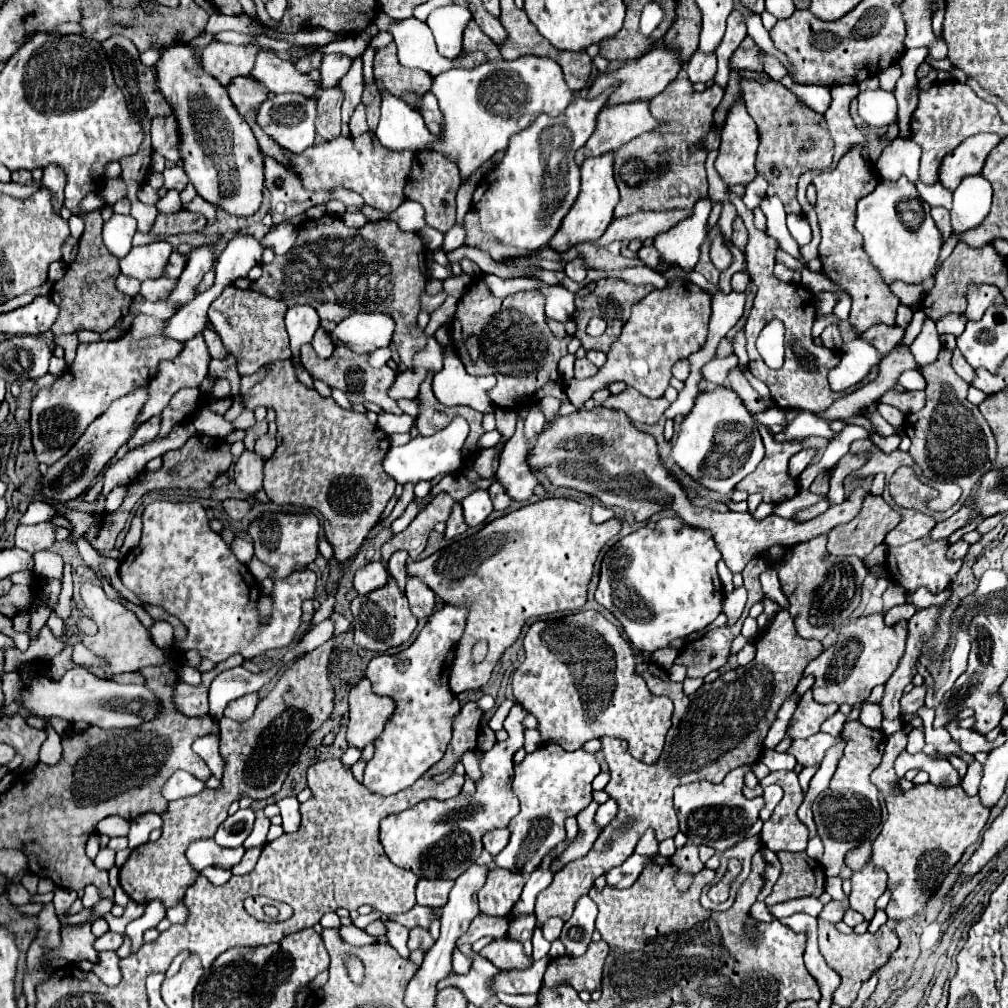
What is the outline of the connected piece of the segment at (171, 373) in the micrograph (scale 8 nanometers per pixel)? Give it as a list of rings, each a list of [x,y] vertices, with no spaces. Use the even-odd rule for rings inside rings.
[[[196,335],[186,341],[184,351],[176,359],[160,363],[160,371],[150,383],[152,391],[148,391],[148,403],[144,403],[144,411],[140,411],[140,423],[160,415],[176,391],[184,387],[198,387],[204,375],[208,375],[208,361],[208,347],[202,335]]]

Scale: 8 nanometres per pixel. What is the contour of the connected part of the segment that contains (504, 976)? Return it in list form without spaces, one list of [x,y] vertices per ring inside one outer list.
[[[548,957],[534,961],[524,971],[502,971],[500,975],[492,977],[490,990],[494,993],[536,993],[542,985],[546,965],[548,965]]]

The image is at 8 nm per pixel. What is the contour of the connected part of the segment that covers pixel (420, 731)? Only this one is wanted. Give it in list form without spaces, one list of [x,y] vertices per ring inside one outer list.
[[[444,605],[428,619],[428,623],[422,627],[422,631],[418,633],[418,637],[414,639],[414,643],[408,649],[404,649],[396,655],[378,655],[368,663],[366,677],[372,681],[372,691],[376,695],[390,697],[396,703],[396,711],[392,713],[392,719],[388,719],[384,731],[380,733],[380,737],[374,743],[374,757],[366,763],[362,783],[370,791],[380,793],[380,795],[394,795],[400,789],[414,785],[434,763],[438,763],[442,759],[446,745],[450,743],[452,719],[460,713],[460,701],[448,687],[448,677],[450,677],[454,653],[456,653],[456,643],[464,631],[466,613],[468,611],[464,607]]]

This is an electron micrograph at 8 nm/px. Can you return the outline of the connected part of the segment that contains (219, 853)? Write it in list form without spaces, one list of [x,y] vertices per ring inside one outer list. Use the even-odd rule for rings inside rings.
[[[200,839],[188,847],[186,859],[192,863],[192,869],[196,869],[196,871],[202,871],[208,865],[232,869],[236,863],[240,863],[244,851],[246,849],[242,845],[236,849],[224,849],[224,847],[216,845],[214,839]]]

